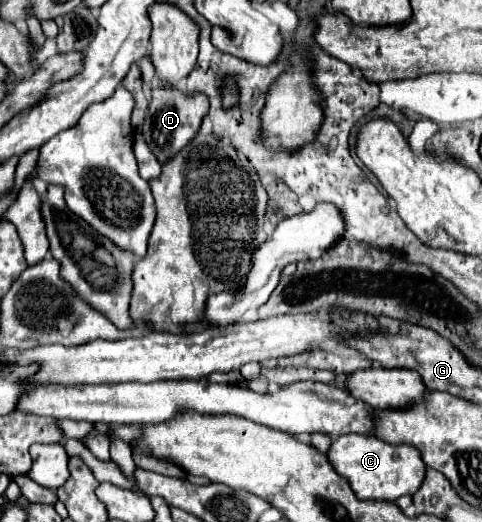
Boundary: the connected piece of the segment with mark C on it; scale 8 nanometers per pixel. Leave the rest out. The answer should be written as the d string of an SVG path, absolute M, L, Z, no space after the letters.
M349 433L333 439L327 451L327 459L331 467L349 481L353 493L359 499L395 501L401 495L413 495L425 479L423 459L413 445L391 445L379 441L373 435Z

